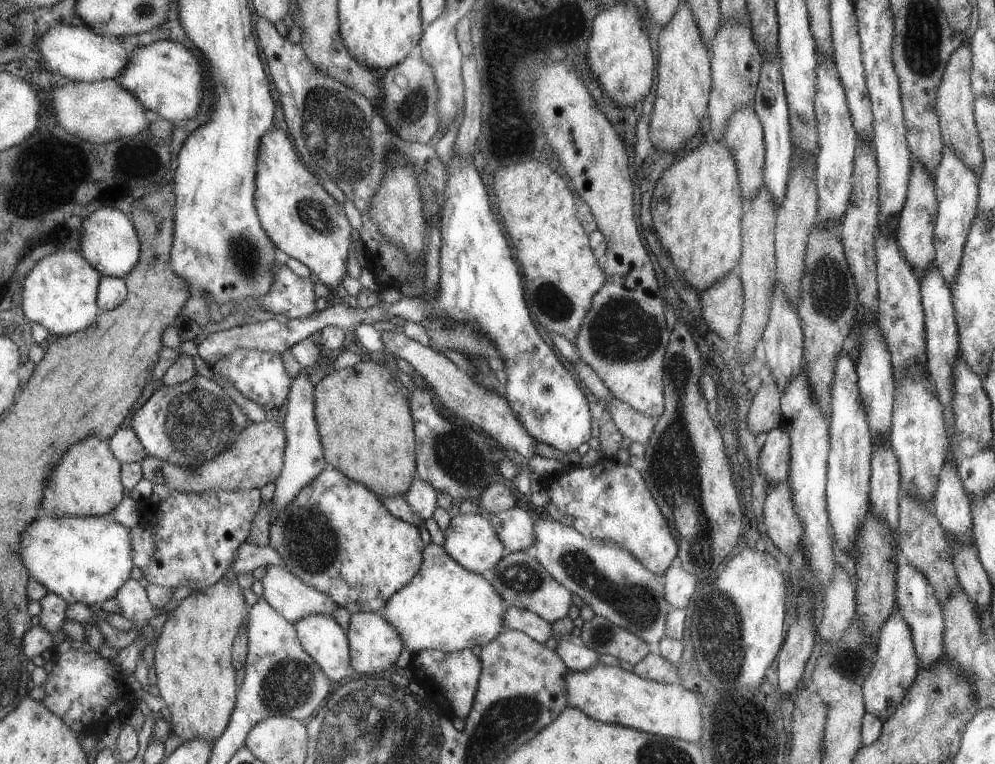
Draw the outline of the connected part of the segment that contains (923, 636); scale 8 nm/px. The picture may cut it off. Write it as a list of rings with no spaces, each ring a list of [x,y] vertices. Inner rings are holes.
[[[911,564],[897,566],[896,568],[896,609],[908,623],[912,630],[913,647],[917,659],[920,660],[919,668],[935,666],[944,655],[944,616],[937,600],[936,591],[921,570]]]

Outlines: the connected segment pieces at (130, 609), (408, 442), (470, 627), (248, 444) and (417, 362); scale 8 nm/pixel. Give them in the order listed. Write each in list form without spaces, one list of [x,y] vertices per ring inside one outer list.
[[[132,577],[121,588],[116,598],[121,600],[119,604],[121,604],[122,616],[131,621],[131,623],[135,622],[139,625],[144,625],[160,612],[153,604],[149,603],[149,598],[147,598],[143,586],[139,586],[138,582],[133,580]]]
[[[359,361],[355,366],[333,370],[313,388],[314,420],[326,465],[365,486],[379,499],[404,497],[417,472],[412,412],[389,367]]]
[[[430,542],[425,546],[422,554],[422,562],[417,574],[412,581],[403,588],[397,590],[387,601],[385,607],[376,611],[393,624],[395,630],[399,630],[405,650],[412,655],[426,649],[439,650],[441,653],[449,654],[459,652],[463,649],[472,649],[474,646],[483,647],[493,641],[503,629],[503,617],[505,616],[505,602],[501,594],[477,572],[471,572],[459,563],[454,562],[442,546]]]
[[[264,420],[259,424],[252,423],[245,426],[241,434],[237,436],[234,446],[229,446],[228,450],[217,454],[211,460],[205,460],[197,468],[179,468],[175,464],[157,460],[147,454],[140,462],[142,478],[148,480],[152,485],[172,487],[180,492],[260,489],[268,483],[273,483],[283,466],[284,446],[288,440],[285,439],[281,421],[277,422]]]
[[[394,331],[380,332],[380,334],[388,357],[390,359],[402,358],[405,362],[409,362],[414,371],[433,388],[434,394],[437,394],[437,399],[441,401],[445,409],[449,409],[454,416],[467,421],[472,426],[477,426],[485,435],[493,438],[503,450],[515,450],[519,456],[523,456],[526,460],[535,455],[536,441],[521,426],[520,420],[516,418],[502,392],[489,390],[489,388],[477,384],[465,372],[459,370],[453,362],[445,358],[442,353],[439,354],[431,347],[422,346],[419,342]]]

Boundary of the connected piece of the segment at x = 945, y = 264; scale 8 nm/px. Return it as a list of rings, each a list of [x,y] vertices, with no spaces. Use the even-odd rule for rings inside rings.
[[[945,146],[937,168],[932,171],[932,180],[937,198],[934,262],[945,280],[945,286],[951,290],[951,282],[955,280],[957,270],[960,269],[961,254],[967,241],[969,226],[972,226],[973,218],[976,217],[979,201],[978,173],[973,172],[953,148]]]

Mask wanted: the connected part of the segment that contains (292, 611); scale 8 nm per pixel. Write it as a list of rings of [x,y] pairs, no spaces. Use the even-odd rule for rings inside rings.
[[[265,566],[265,574],[261,578],[263,598],[283,618],[295,624],[299,618],[311,614],[327,614],[330,616],[338,607],[331,596],[317,592],[315,588],[304,585],[299,578],[284,568]]]

